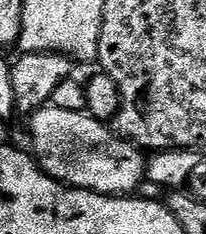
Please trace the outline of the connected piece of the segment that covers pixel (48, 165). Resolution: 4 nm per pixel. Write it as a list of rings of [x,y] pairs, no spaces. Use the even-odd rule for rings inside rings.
[[[52,103],[37,110],[28,118],[29,137],[33,140],[32,156],[41,167],[42,173],[54,177],[63,185],[72,185],[75,189],[86,189],[92,193],[108,193],[110,197],[133,195],[147,177],[147,157],[132,141],[118,137],[106,122],[97,121],[88,112],[65,111]]]

